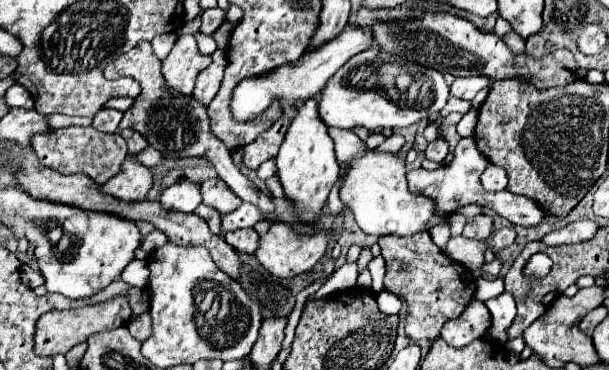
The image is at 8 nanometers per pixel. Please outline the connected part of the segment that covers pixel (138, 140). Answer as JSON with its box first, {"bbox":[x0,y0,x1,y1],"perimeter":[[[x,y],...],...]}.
{"bbox":[120,129,148,155],"perimeter":[[[124,129],[124,131],[120,131],[120,135],[128,141],[128,153],[130,155],[136,155],[140,149],[148,147],[148,141],[134,129]]]}

